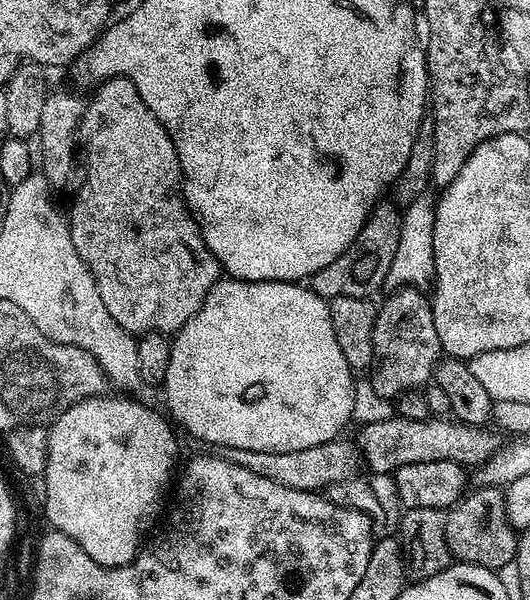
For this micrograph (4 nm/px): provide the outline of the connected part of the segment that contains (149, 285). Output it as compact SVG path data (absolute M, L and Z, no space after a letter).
M117 75L110 79L105 79L99 84L96 96L87 100L84 108L84 121L82 124L82 151L88 154L88 172L83 172L82 182L79 184L80 192L76 195L76 200L72 203L72 215L70 214L70 226L72 229L72 240L74 249L78 249L78 257L90 269L94 281L98 285L98 293L102 297L102 305L110 309L110 317L122 325L134 337L141 337L152 332L159 332L164 336L171 336L177 331L181 331L198 313L198 309L206 301L210 289L218 282L222 275L220 263L216 260L216 254L208 248L206 241L202 237L200 227L196 224L196 218L189 211L187 203L182 194L182 176L180 174L180 162L178 153L174 149L174 141L168 136L168 130L150 113L146 101L138 93L134 81L130 81L124 75Z

